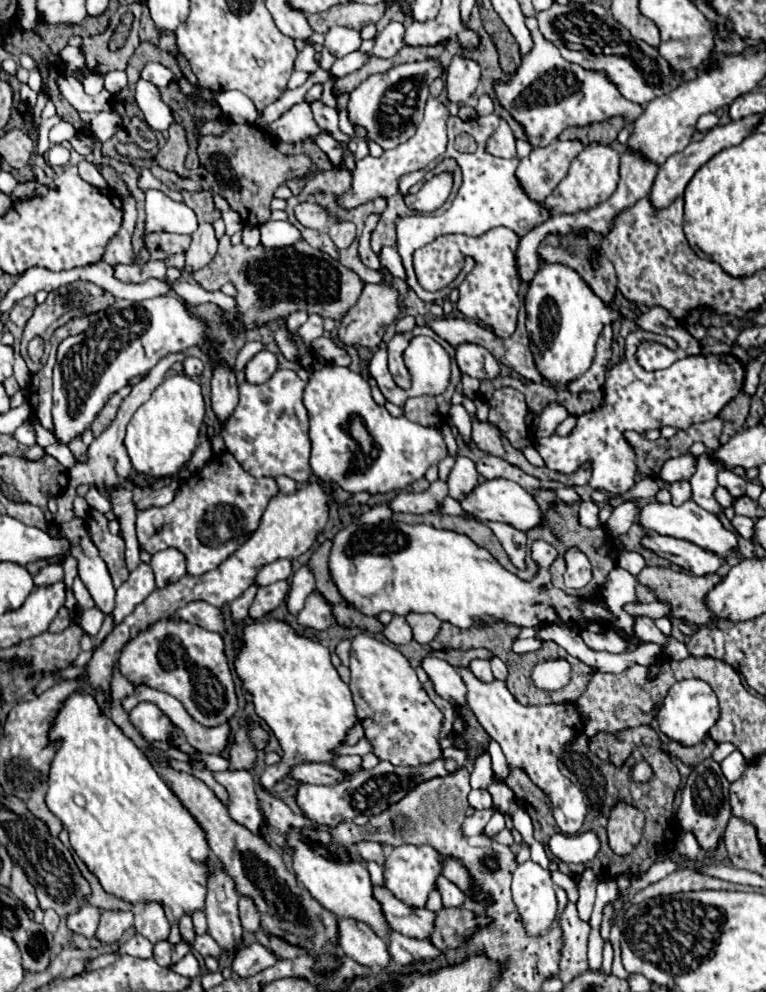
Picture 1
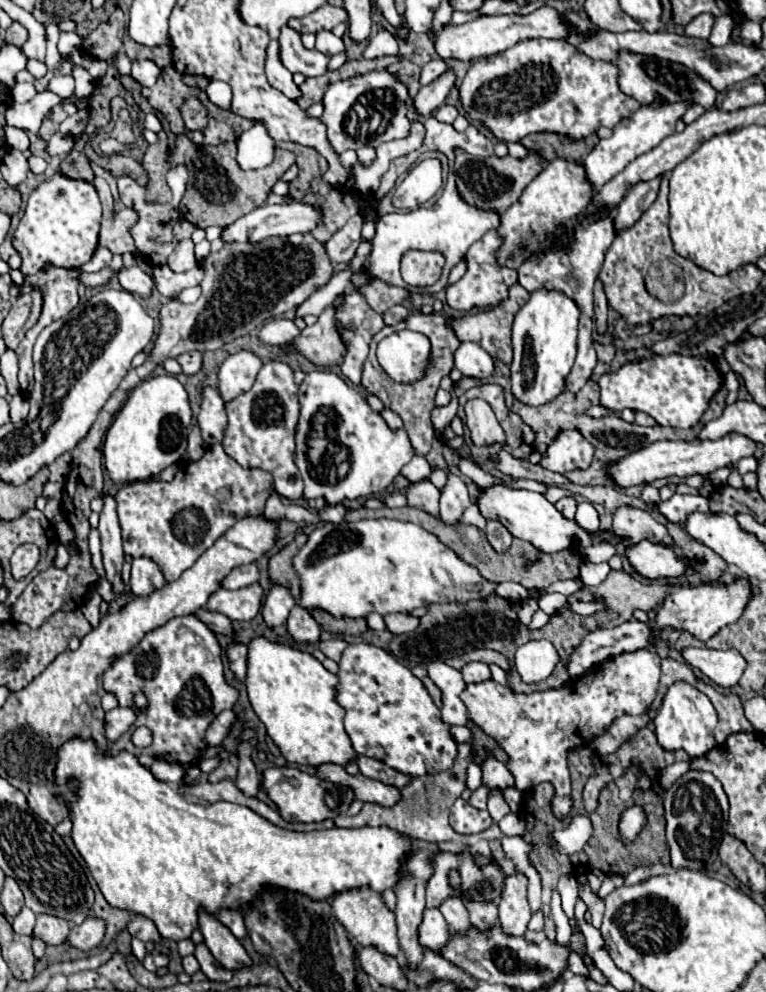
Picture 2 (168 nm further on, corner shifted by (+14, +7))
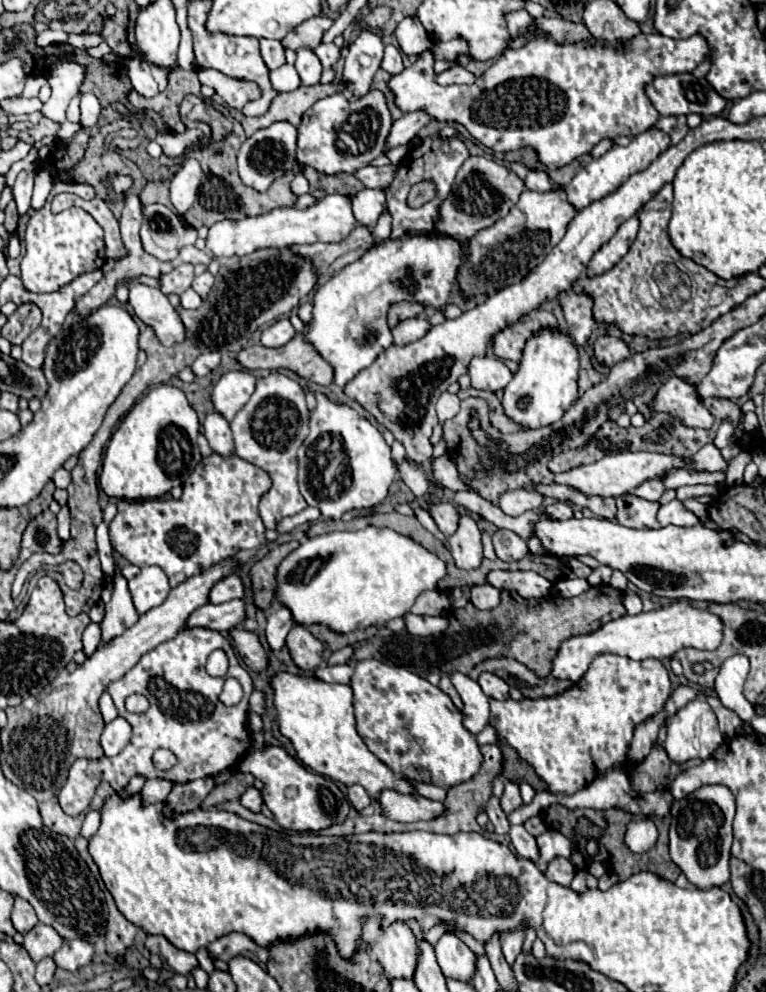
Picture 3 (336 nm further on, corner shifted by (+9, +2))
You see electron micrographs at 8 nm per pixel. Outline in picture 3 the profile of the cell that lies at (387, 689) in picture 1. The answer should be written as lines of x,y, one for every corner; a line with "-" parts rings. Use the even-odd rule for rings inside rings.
362,660
356,664
352,676
354,690
354,710
358,722
358,734
364,738
368,750
376,754
388,768
396,774
406,776
416,782
428,782
442,788
452,788
470,780
482,766
480,746
462,724
462,712
454,706
448,694
442,694
438,686
432,686
428,680
412,674
402,666
390,666
378,660

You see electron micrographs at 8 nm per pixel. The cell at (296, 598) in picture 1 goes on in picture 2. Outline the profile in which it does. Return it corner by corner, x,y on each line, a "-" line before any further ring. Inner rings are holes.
273,585
269,595
265,597
261,615
269,627
277,627
287,621
293,605
295,605
295,599
291,597
289,589
281,589
281,585

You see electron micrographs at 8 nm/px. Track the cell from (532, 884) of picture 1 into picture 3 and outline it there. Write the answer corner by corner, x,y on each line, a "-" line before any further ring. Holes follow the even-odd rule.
514,930
514,932
508,932
504,942
502,942
502,952
504,952
504,958
506,962
512,966
514,964
514,958
520,954
522,950
522,942
524,942
524,930

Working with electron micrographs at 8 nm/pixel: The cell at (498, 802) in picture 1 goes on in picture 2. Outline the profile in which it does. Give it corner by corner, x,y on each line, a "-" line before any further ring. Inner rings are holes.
493,788
489,795
489,811
491,811
491,817
495,821
503,818
503,815
509,813
509,806
504,800
502,790
499,788

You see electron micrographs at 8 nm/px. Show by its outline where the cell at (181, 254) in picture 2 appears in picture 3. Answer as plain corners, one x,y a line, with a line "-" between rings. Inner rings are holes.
182,264
178,268
174,268
172,272
168,272
166,276
160,278
160,292
162,294
176,294
180,296
182,292
186,292
192,286
194,280
194,266
192,264

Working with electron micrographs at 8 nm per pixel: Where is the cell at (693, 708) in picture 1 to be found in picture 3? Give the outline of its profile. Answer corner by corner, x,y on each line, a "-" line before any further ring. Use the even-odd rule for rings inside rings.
692,700
688,702
682,710
678,710
670,720
668,720
668,736
664,742
664,750
668,752
672,762
688,762
692,758
710,758
714,754
714,750
724,742
722,732
718,730
718,720
714,710
710,708
710,704
706,700

